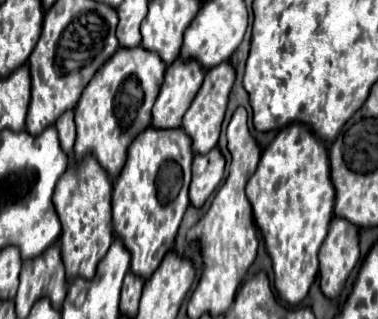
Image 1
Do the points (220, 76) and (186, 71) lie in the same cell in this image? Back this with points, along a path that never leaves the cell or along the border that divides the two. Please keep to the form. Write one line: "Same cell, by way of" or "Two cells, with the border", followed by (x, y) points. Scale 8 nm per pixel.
Two cells, with the border (182, 127), (183, 117), (203, 84), (205, 71)

